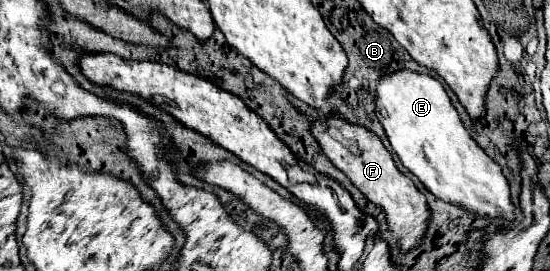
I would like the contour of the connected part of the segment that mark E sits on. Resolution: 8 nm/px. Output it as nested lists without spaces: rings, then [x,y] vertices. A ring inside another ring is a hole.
[[[411,70],[387,72],[377,80],[375,100],[375,116],[383,124],[399,160],[433,196],[467,206],[467,210],[483,216],[513,220],[513,204],[501,166],[469,136],[437,78],[421,76]]]

